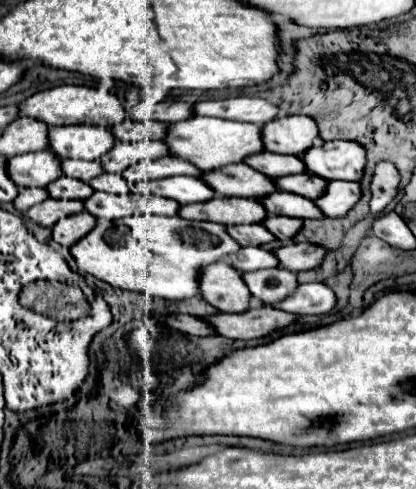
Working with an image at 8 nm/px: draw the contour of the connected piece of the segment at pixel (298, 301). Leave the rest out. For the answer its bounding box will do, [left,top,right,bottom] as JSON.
[273,282,337,316]

